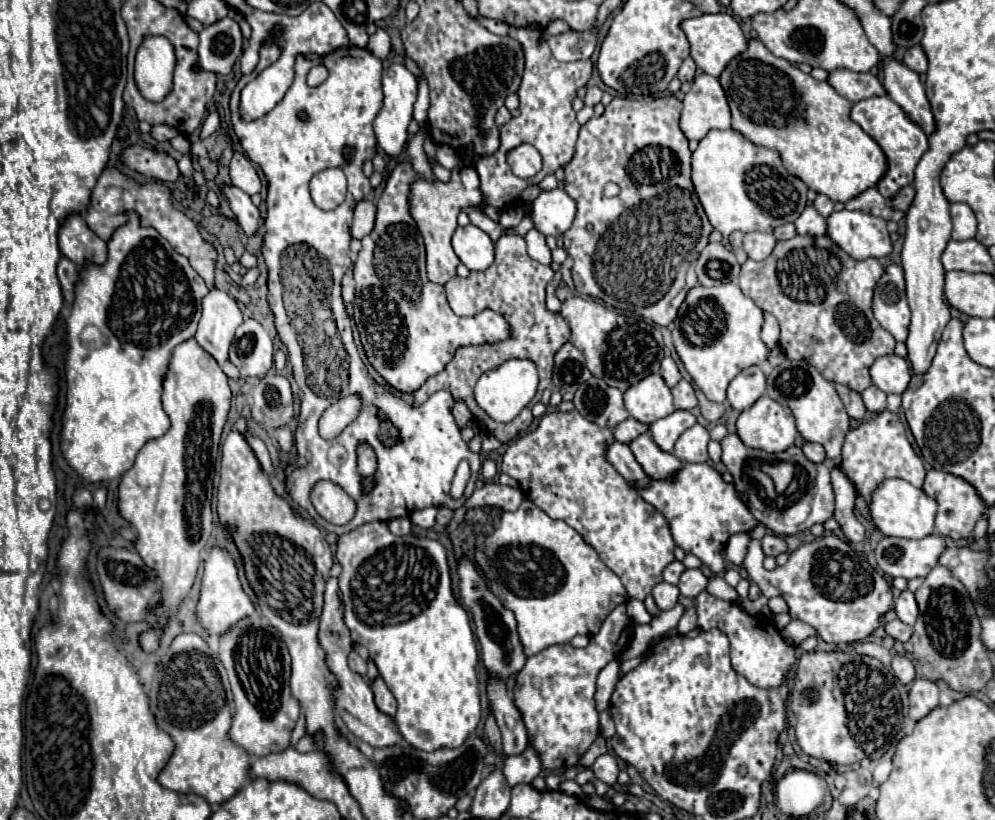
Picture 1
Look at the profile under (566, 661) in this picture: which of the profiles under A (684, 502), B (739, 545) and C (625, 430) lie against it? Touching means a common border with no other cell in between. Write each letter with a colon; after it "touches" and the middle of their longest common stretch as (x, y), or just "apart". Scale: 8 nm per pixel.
A: apart
B: apart
C: apart

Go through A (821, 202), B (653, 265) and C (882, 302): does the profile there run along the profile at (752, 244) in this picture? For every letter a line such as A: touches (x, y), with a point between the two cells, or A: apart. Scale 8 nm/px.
A: apart
B: apart
C: apart

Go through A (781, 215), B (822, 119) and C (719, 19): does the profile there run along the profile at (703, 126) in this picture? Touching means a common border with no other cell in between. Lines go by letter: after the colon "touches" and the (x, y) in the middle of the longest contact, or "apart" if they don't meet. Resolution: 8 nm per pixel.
A: touches (713, 129)
B: touches (727, 100)
C: touches (710, 74)

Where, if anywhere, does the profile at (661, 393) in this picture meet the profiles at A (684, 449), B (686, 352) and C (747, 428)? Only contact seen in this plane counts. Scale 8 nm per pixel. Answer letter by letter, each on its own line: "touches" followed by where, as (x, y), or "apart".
A: apart
B: apart
C: apart

